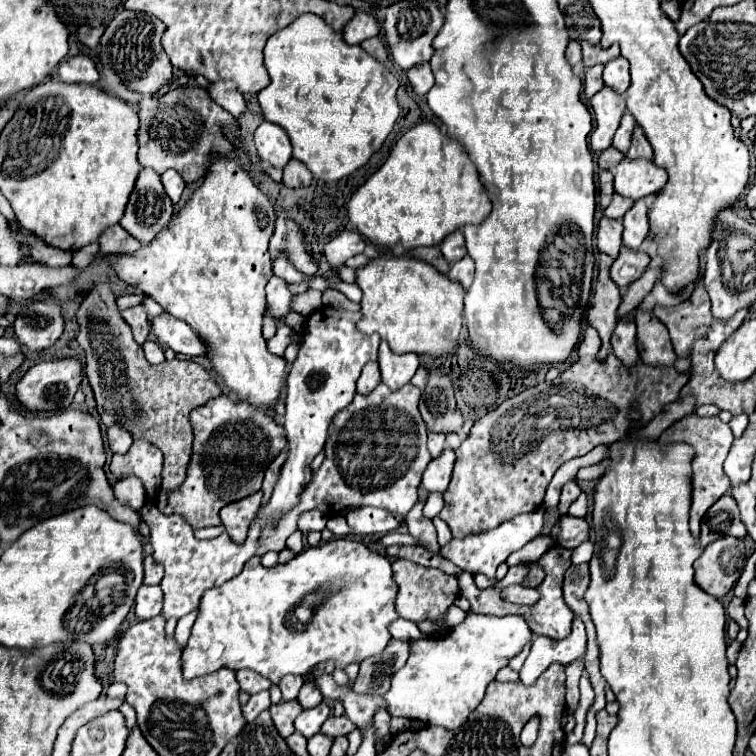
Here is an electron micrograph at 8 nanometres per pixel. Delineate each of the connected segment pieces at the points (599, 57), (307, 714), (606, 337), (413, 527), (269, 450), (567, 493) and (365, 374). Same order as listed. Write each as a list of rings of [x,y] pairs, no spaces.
[[[581,44],[581,46],[583,46],[583,64],[587,68],[595,64],[607,64],[609,60],[615,60],[619,56],[617,46],[611,46],[607,50],[603,50],[601,46],[593,46],[593,44]]]
[[[321,702],[317,708],[311,710],[303,710],[297,720],[295,720],[295,730],[301,732],[305,738],[311,738],[319,732],[321,724],[331,716],[331,710],[325,702]]]
[[[599,254],[599,270],[593,284],[593,298],[591,308],[587,310],[589,324],[599,332],[601,338],[601,350],[597,354],[599,360],[607,360],[611,356],[611,336],[617,326],[617,306],[619,306],[619,288],[615,282],[611,282],[609,268],[613,264],[613,258],[607,254]]]
[[[425,494],[419,498],[419,502],[413,506],[413,510],[405,516],[405,522],[407,522],[409,534],[411,534],[413,538],[419,538],[419,542],[425,544],[427,550],[439,554],[441,546],[437,544],[435,526],[433,526],[431,520],[427,520],[427,518],[421,514],[421,510],[423,510],[423,498],[425,498]]]
[[[229,396],[213,398],[213,402],[207,402],[205,406],[193,410],[191,422],[193,422],[195,440],[193,440],[193,456],[191,456],[191,462],[187,468],[187,478],[175,492],[169,492],[167,502],[159,504],[159,510],[163,514],[181,514],[195,528],[219,526],[221,524],[219,510],[225,504],[241,500],[261,488],[265,468],[285,448],[285,432],[283,432],[281,424],[277,424],[273,418],[261,414],[255,406],[249,406],[243,402],[233,402]]]
[[[567,482],[567,484],[563,486],[563,492],[561,492],[559,512],[561,512],[561,514],[567,514],[567,508],[571,506],[571,502],[573,502],[573,500],[575,500],[579,494],[581,494],[579,484],[575,484],[575,482]]]
[[[369,362],[369,364],[363,368],[363,372],[361,372],[359,380],[357,380],[357,392],[359,392],[359,394],[369,394],[379,382],[381,382],[379,364],[377,364],[377,362]]]

